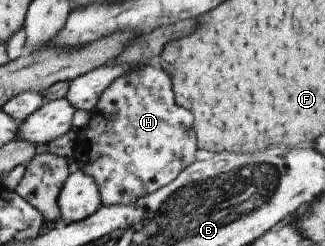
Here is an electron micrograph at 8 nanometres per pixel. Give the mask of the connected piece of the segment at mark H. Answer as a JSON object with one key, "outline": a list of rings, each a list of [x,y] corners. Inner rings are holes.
{"outline":[[[150,62],[146,65],[132,65],[123,75],[113,80],[109,87],[100,95],[96,106],[90,110],[89,124],[86,129],[82,130],[78,138],[74,157],[80,164],[80,170],[91,176],[98,185],[101,203],[104,205],[127,205],[133,203],[136,199],[156,192],[160,187],[172,182],[187,166],[190,166],[196,158],[197,134],[193,129],[193,114],[184,107],[176,104],[175,94],[170,75],[162,70],[157,62]]]}

